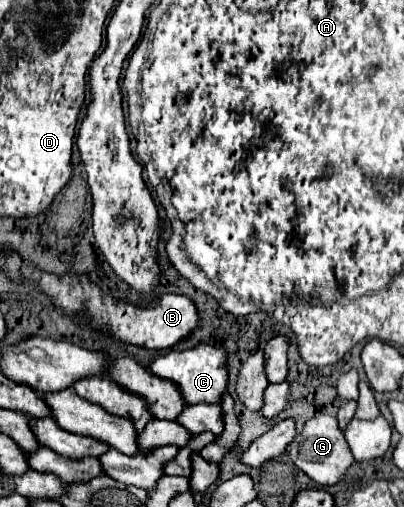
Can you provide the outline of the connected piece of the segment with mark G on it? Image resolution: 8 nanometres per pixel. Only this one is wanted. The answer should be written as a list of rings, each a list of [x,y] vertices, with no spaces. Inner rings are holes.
[[[319,415],[307,421],[305,429],[295,437],[295,441],[289,445],[287,453],[291,455],[291,461],[297,465],[297,469],[305,471],[313,481],[321,485],[335,485],[339,483],[347,469],[355,463],[353,453],[347,445],[347,439],[343,431],[337,425],[337,419],[331,415]]]

